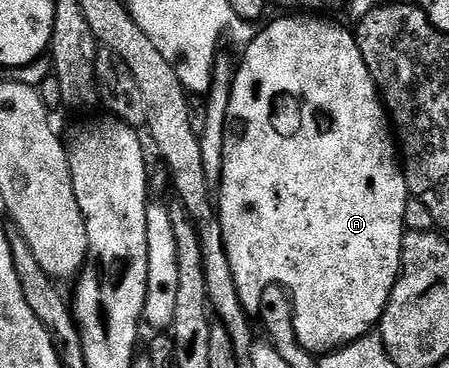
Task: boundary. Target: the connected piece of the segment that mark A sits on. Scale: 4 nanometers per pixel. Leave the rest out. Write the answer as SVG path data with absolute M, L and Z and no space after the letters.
M289 16L293 18L277 18L270 24L266 30L258 29L253 35L253 39L244 47L245 55L241 58L241 63L235 66L233 75L233 87L229 93L229 107L225 117L225 143L223 144L223 164L221 165L221 176L219 185L221 185L221 195L216 195L215 205L219 224L223 230L223 244L226 248L227 261L230 264L231 275L234 277L235 288L238 290L238 298L242 307L249 316L256 315L260 308L260 294L265 288L273 283L278 283L285 288L293 303L293 323L295 324L295 336L303 348L311 352L332 352L341 349L351 342L359 341L366 334L370 333L380 323L387 300L395 288L397 279L401 277L401 245L407 233L405 226L405 213L409 210L411 195L409 185L405 179L405 172L402 163L399 161L399 150L395 145L394 135L391 133L391 123L387 117L387 111L382 103L381 96L377 92L377 85L373 83L371 72L363 60L363 52L359 52L357 35L352 29L344 30L341 26L336 26L333 22L328 22L325 16Z

